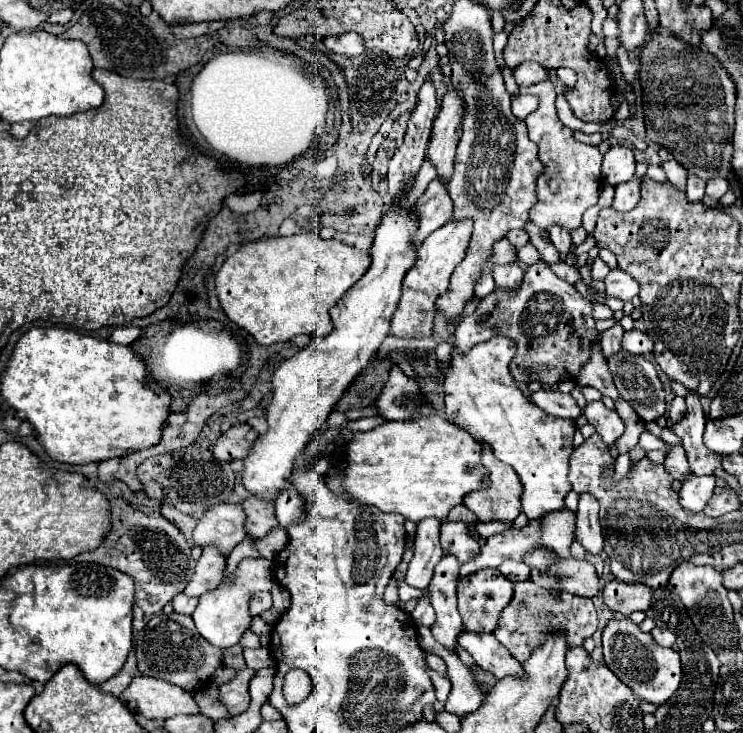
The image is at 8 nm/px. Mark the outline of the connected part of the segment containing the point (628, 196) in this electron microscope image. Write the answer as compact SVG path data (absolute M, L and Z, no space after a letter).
M634 174L632 180L616 186L616 198L614 198L612 208L620 212L632 210L638 204L638 198L640 198L640 178Z

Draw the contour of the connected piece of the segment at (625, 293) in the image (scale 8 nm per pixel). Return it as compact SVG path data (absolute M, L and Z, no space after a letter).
M618 268L610 270L604 284L606 284L606 292L610 296L614 296L614 298L620 298L622 302L632 300L640 290L640 284L630 274L626 274L626 272L618 270Z

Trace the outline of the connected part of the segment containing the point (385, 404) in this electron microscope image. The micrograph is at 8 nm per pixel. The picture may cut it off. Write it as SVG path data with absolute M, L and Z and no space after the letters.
M392 366L390 378L380 394L380 398L374 402L382 416L386 416L388 420L406 420L414 416L414 408L416 404L410 402L406 398L406 394L418 394L418 382L408 378L400 366Z

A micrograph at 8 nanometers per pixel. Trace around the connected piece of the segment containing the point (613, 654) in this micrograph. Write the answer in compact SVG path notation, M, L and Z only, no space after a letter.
M610 620L602 636L604 644L604 662L614 674L634 690L634 694L656 706L668 702L678 690L682 680L680 656L672 648L662 648L654 642L650 634L644 634L632 620Z

